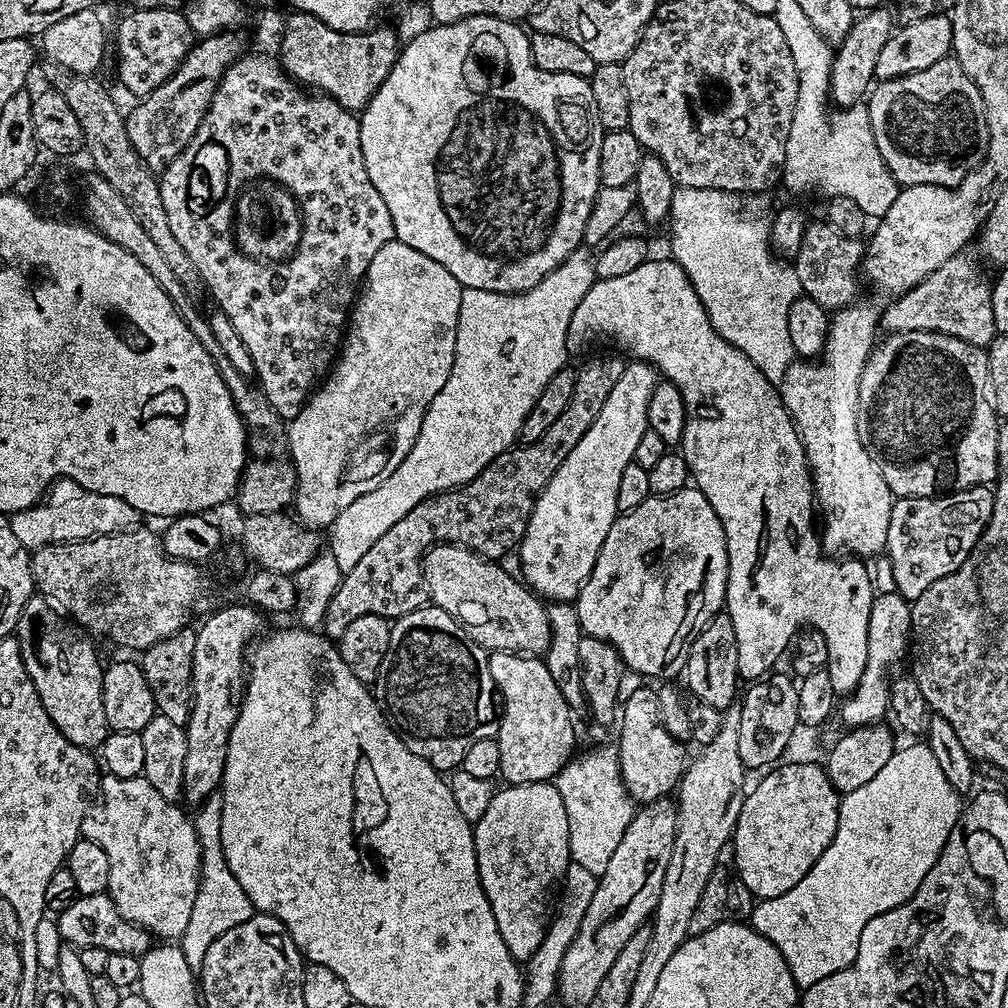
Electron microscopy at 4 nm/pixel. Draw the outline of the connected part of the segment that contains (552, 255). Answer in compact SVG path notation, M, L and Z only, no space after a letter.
M464 14L451 22L440 22L427 28L401 47L400 57L394 62L386 82L378 86L358 116L366 174L370 174L370 182L374 182L378 194L382 194L382 202L386 202L390 210L395 239L406 246L414 246L418 254L426 254L426 258L434 258L434 262L442 262L442 266L446 266L446 270L458 278L463 289L525 292L538 286L538 282L546 278L550 270L558 267L574 249L584 244L586 218L590 218L590 210L602 187L598 154L602 150L605 130L598 118L594 90L590 90L585 77L550 74L532 63L529 33L523 32L520 27L519 23L503 20L495 14Z

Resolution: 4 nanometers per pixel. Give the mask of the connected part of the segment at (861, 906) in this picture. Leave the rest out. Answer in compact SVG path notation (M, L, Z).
M908 743L912 744L897 747L890 762L886 762L866 786L843 793L838 830L806 878L802 878L798 886L786 890L786 894L761 900L752 909L751 927L778 946L782 958L786 958L786 966L790 966L790 974L794 974L796 987L801 990L814 986L814 982L822 982L822 978L830 978L830 974L838 974L838 970L854 962L858 938L862 938L866 922L878 918L878 914L886 914L886 910L902 906L915 894L918 886L922 886L922 878L926 878L934 862L938 862L950 838L950 830L954 830L958 822L962 811L961 793L950 786L927 743Z

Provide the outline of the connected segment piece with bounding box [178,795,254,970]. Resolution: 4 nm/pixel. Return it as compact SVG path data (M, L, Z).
M219 795L205 800L195 812L196 836L200 840L200 885L194 898L194 910L190 910L190 922L186 922L186 930L178 938L178 943L182 954L186 954L186 962L190 962L193 970L198 970L206 958L206 950L210 950L210 942L214 942L226 930L234 930L234 926L249 920L254 909L246 890L238 886L238 878L234 878L226 866L226 854L222 850L222 802Z

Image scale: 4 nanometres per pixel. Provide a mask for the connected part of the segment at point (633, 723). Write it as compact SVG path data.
M655 687L636 688L629 696L627 693L623 697L622 711L618 716L620 740L616 748L620 759L622 782L625 783L632 799L640 806L665 799L669 794L675 793L686 767L685 745L670 738L666 726L662 726L656 694Z

